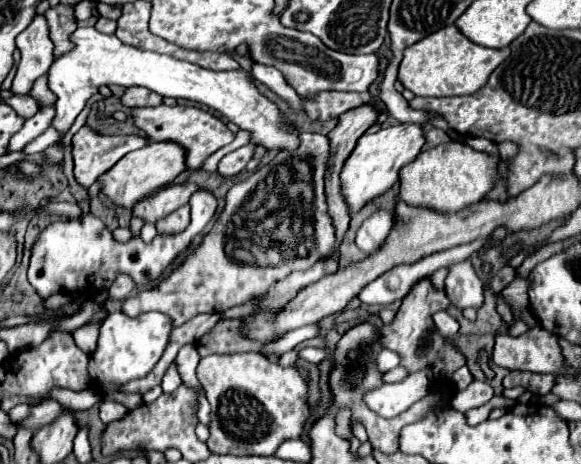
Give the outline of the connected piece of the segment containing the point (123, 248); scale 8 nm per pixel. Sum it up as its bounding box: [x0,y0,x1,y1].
[29,189,217,299]

